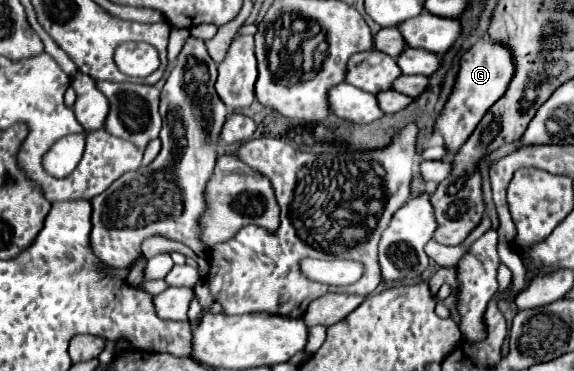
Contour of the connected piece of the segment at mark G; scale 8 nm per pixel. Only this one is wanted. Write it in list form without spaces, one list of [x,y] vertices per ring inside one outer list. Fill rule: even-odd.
[[[484,36],[460,58],[460,70],[456,74],[450,98],[444,104],[442,112],[438,114],[438,120],[434,126],[434,130],[444,138],[444,146],[448,150],[448,156],[442,158],[444,162],[448,162],[460,150],[460,146],[474,132],[474,128],[478,126],[482,116],[488,112],[488,108],[496,104],[500,96],[504,96],[514,76],[516,64],[512,62],[512,50],[506,50],[502,46],[504,44],[490,40],[490,36]]]

